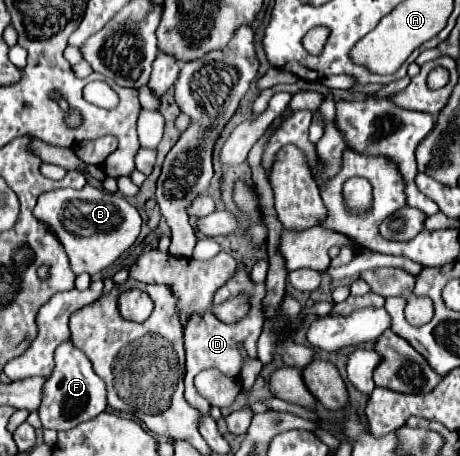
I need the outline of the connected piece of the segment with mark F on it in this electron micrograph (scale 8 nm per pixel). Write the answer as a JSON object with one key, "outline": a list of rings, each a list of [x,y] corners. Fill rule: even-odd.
{"outline":[[[62,344],[56,350],[56,368],[44,386],[44,400],[38,410],[42,426],[52,430],[70,430],[106,410],[106,384],[94,372],[90,360],[74,344]]]}

